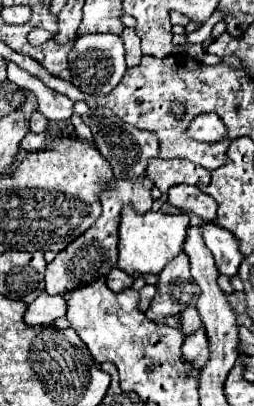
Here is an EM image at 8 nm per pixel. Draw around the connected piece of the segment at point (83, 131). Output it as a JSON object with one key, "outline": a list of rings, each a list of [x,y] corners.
{"outline":[[[73,114],[73,116],[71,116],[71,122],[73,122],[73,126],[75,126],[75,132],[77,132],[77,136],[79,136],[81,140],[93,142],[93,136],[91,136],[89,128],[83,124],[83,120],[81,120],[81,116],[79,116],[79,114]]]}

